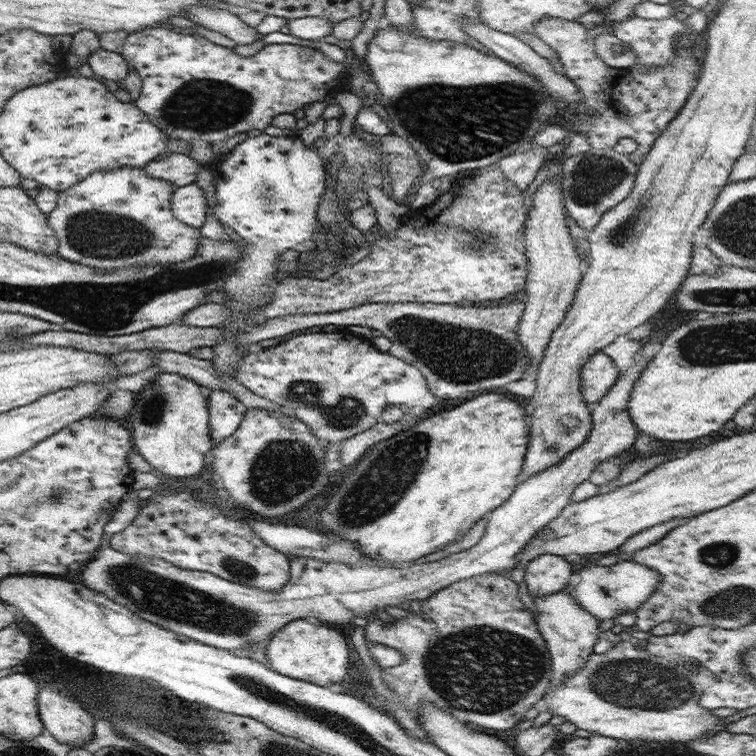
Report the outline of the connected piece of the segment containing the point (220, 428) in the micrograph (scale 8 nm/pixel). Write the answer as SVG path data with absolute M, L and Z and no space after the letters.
M212 390L209 398L209 436L211 442L220 445L234 435L245 416L246 406L226 390Z

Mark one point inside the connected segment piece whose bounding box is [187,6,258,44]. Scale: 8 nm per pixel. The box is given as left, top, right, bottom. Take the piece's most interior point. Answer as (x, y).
(222, 21)

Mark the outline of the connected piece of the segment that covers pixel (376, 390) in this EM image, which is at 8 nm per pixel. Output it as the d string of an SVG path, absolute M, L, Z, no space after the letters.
M346 328L333 332L304 333L274 347L262 348L257 353L248 351L242 363L234 369L234 377L252 392L292 411L322 443L329 444L340 440L344 442L374 427L382 420L382 412L388 405L405 405L422 412L439 401L420 369L389 351L378 351L370 339L355 336Z

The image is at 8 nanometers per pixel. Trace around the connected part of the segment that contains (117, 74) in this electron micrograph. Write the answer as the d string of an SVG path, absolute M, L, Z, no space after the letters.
M101 46L88 55L88 63L96 75L118 84L126 79L131 70L130 64L120 53L103 49Z

